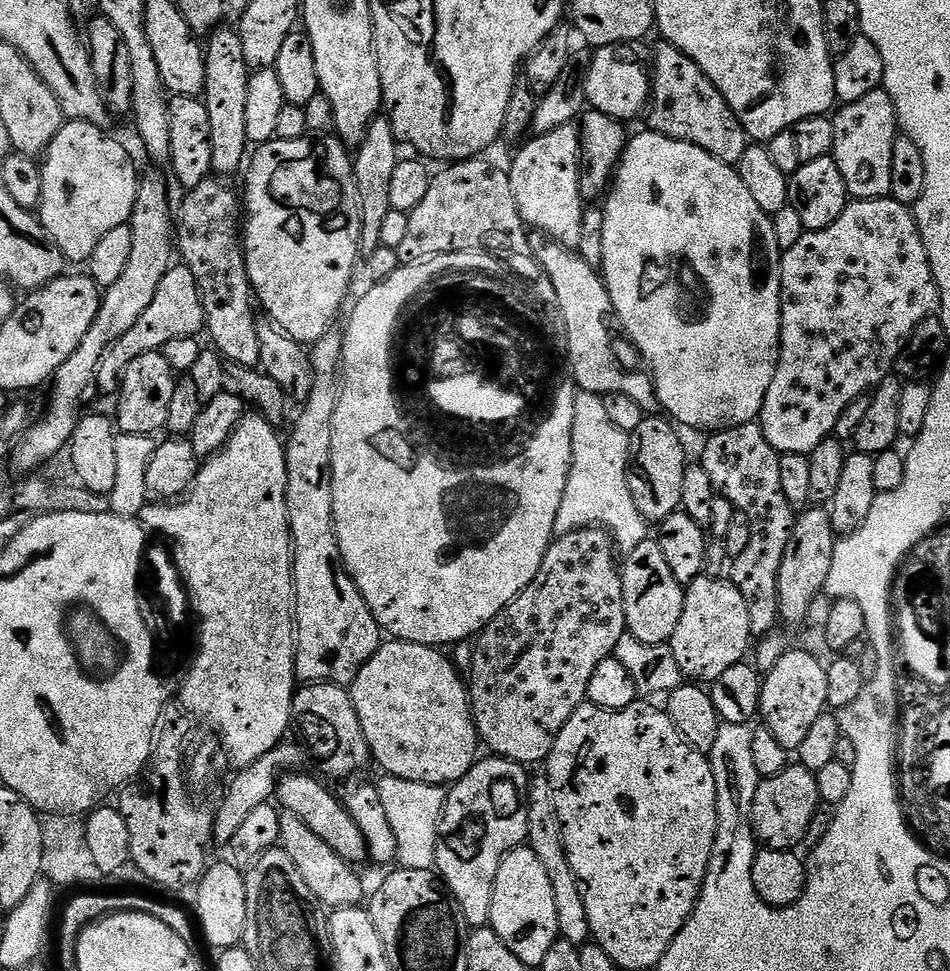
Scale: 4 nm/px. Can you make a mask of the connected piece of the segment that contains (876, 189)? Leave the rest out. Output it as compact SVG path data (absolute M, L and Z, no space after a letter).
M886 91L871 92L858 102L843 105L835 113L834 146L832 159L848 187L852 200L883 200L890 193L890 161L894 159L894 142L898 135L896 111L890 94Z

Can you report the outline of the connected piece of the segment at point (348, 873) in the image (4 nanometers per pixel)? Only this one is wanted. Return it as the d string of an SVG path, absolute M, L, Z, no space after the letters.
M289 812L281 815L279 847L284 848L286 854L290 854L298 874L302 874L302 882L310 886L310 894L314 894L317 905L325 909L328 907L328 910L335 910L355 908L365 903L364 884L356 873L359 871L338 854L334 854L334 850L330 850L330 846L322 842L322 838L318 838L318 834L314 834L314 830L310 830L310 826L302 822L302 818Z

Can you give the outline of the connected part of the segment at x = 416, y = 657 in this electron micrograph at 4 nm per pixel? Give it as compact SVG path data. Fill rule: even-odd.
M389 639L381 643L366 666L362 666L350 685L350 695L362 726L362 734L366 734L371 759L375 763L377 760L387 775L406 778L410 782L451 786L461 780L476 763L478 737L465 681L455 663L440 652L443 651L439 647L430 644Z

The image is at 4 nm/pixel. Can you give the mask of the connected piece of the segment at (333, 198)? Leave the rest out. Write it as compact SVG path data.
M324 134L319 138L305 138L302 140L270 140L261 144L251 153L248 168L248 185L242 188L242 204L246 209L246 219L242 224L242 243L244 245L244 257L246 258L246 270L252 283L252 291L259 307L264 307L263 315L273 320L285 334L297 340L299 344L311 346L333 331L336 315L348 296L348 287L352 284L352 271L356 268L356 260L361 259L360 254L360 199L358 198L358 186L354 178L352 165L353 157L343 140L332 134Z

